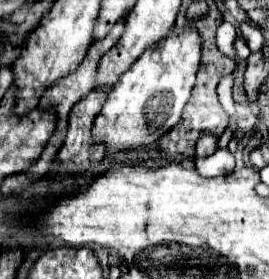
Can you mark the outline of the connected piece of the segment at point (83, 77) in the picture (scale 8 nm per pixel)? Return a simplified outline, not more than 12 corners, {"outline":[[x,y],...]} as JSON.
{"outline":[[126,16],[98,42],[80,66],[40,98],[56,106],[58,130],[72,106],[94,88],[98,62],[122,36]]}

